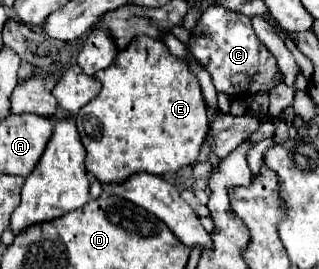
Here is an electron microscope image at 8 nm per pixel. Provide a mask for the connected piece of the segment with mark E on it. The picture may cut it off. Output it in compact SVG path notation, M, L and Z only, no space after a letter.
M135 38L125 50L117 54L113 64L99 70L95 76L101 82L101 92L85 104L77 116L77 130L81 142L87 150L85 168L101 184L121 184L137 172L149 172L155 176L165 176L167 172L177 172L183 166L195 164L209 132L207 104L201 94L197 78L189 72L185 62L173 58L167 46L157 38Z

